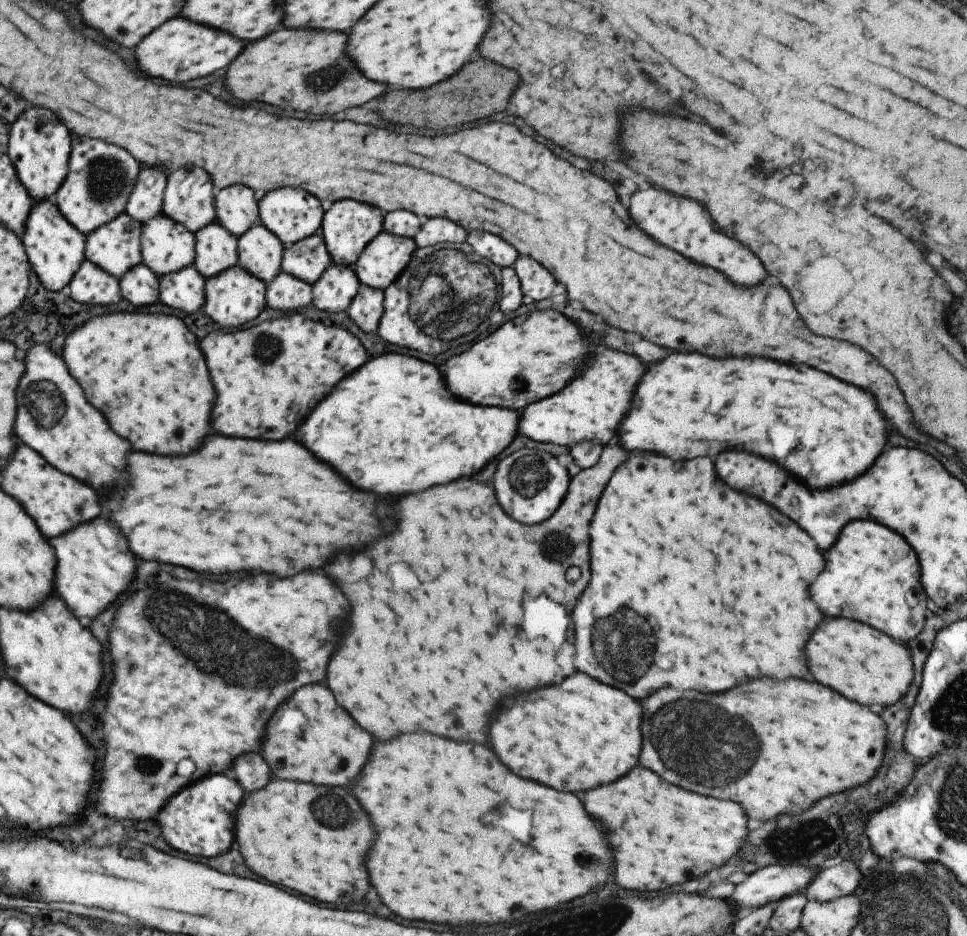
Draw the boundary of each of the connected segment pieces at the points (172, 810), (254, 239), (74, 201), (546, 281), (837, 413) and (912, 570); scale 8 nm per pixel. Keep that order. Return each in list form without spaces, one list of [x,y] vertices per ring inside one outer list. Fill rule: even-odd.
[[[216,774],[214,778],[204,778],[192,786],[176,793],[162,808],[155,820],[162,826],[162,834],[166,842],[178,850],[192,856],[220,856],[230,850],[234,842],[232,824],[238,804],[244,798],[244,790],[236,780],[226,778],[224,774]]]
[[[264,225],[251,226],[238,237],[237,264],[268,284],[281,273],[285,248],[282,241]]]
[[[76,136],[72,138],[68,174],[55,192],[53,201],[62,216],[86,236],[125,212],[129,196],[137,185],[138,174],[140,164],[124,148]]]
[[[520,256],[513,267],[519,276],[524,295],[530,296],[532,300],[537,301],[544,300],[552,294],[552,290],[556,286],[556,280],[536,260],[532,260],[528,256]]]
[[[672,354],[646,372],[636,398],[638,400],[632,402],[632,410],[620,428],[620,442],[624,448],[662,452],[672,460],[690,460],[698,456],[710,456],[714,460],[722,450],[756,452],[802,478],[808,488],[818,490],[862,476],[888,442],[886,420],[874,398],[870,402],[868,392],[810,366],[790,366],[766,358],[712,360],[702,354]],[[756,422],[760,422],[762,428],[748,428]]]
[[[860,519],[850,521],[826,554],[826,570],[810,580],[810,594],[826,616],[866,622],[894,640],[910,642],[924,626],[928,599],[920,580],[920,564],[912,546],[890,528]]]

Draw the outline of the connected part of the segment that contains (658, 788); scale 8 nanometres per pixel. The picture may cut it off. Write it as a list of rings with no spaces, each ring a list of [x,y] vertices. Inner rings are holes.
[[[636,766],[618,782],[584,794],[588,814],[606,830],[614,848],[616,880],[638,892],[666,890],[724,866],[748,838],[748,816],[736,802],[700,796],[660,780],[652,770]]]

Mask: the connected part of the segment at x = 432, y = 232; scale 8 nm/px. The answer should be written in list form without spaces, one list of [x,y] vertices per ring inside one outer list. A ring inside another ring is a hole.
[[[430,218],[413,238],[417,248],[452,248],[466,254],[474,253],[467,243],[466,230],[446,218]],[[464,242],[464,243],[452,243]]]

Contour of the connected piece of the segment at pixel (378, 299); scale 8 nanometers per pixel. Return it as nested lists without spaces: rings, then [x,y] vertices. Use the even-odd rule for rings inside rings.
[[[360,283],[360,288],[346,312],[364,332],[376,332],[385,312],[384,298],[383,291]]]

